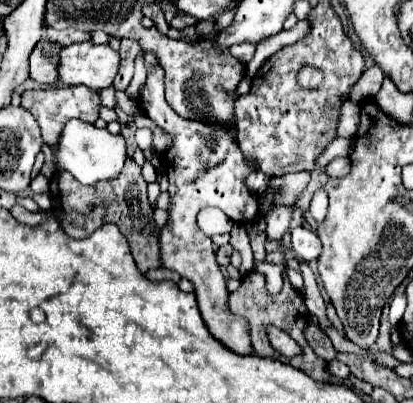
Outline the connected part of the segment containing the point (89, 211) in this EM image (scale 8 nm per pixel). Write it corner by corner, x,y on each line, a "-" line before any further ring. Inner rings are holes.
125,161
123,171
113,181
99,181
97,185
81,185
67,171
57,171
51,177
51,211
65,229
69,237
83,239
89,237
95,229
105,223
115,223
125,239
131,245
131,255
139,267
139,271
147,273
149,269
161,267
159,253
159,229
153,219
153,207
147,199
147,183
141,175
141,169
135,161
-
59,179
59,185
57,185

